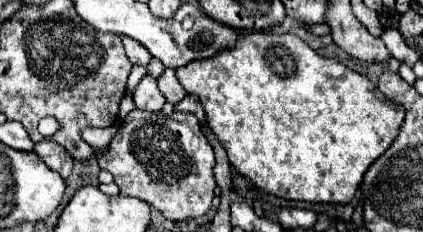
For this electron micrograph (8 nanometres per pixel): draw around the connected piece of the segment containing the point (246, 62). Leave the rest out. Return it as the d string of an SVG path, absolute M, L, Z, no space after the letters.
M244 33L234 49L222 51L216 57L210 59L202 59L202 61L192 61L186 67L176 69L178 81L182 83L182 87L188 93L194 93L200 97L202 107L206 111L206 119L208 125L212 127L212 131L216 133L218 141L224 145L226 153L228 153L228 161L230 165L244 177L248 177L262 193L270 193L282 199L294 199L294 201L310 201L310 203L350 203L356 189L362 183L362 177L366 173L366 169L392 145L392 141L396 139L400 125L404 121L404 107L384 95L380 95L380 89L376 89L368 77L344 67L342 63L336 63L334 59L326 59L322 55L318 55L314 49L310 49L300 37L296 35L276 35L276 33Z

